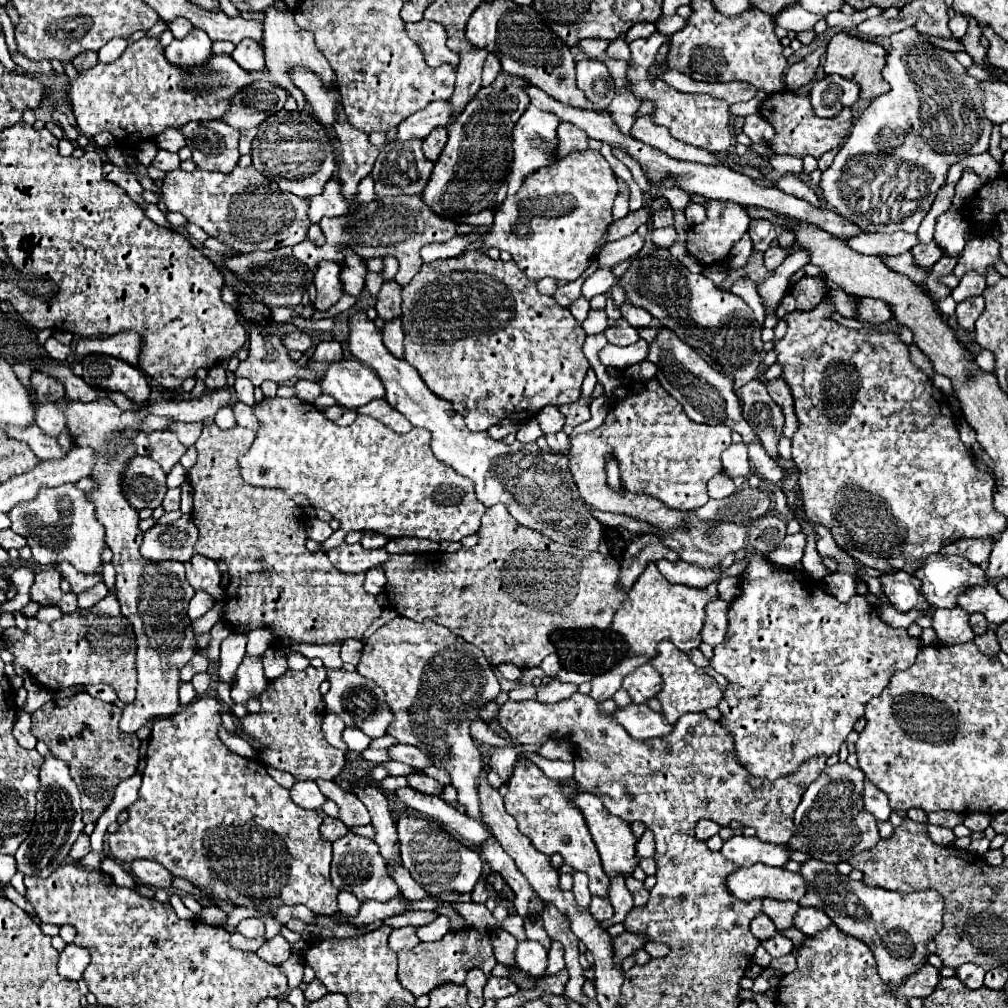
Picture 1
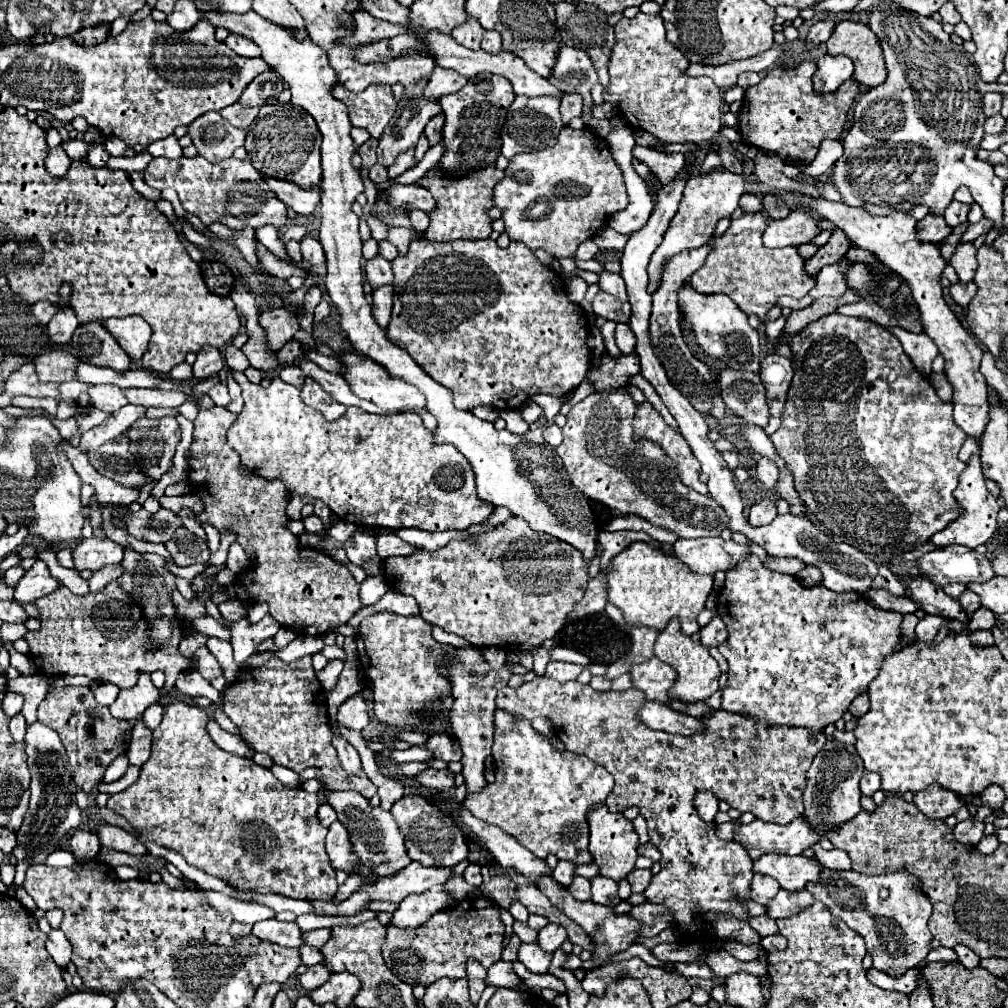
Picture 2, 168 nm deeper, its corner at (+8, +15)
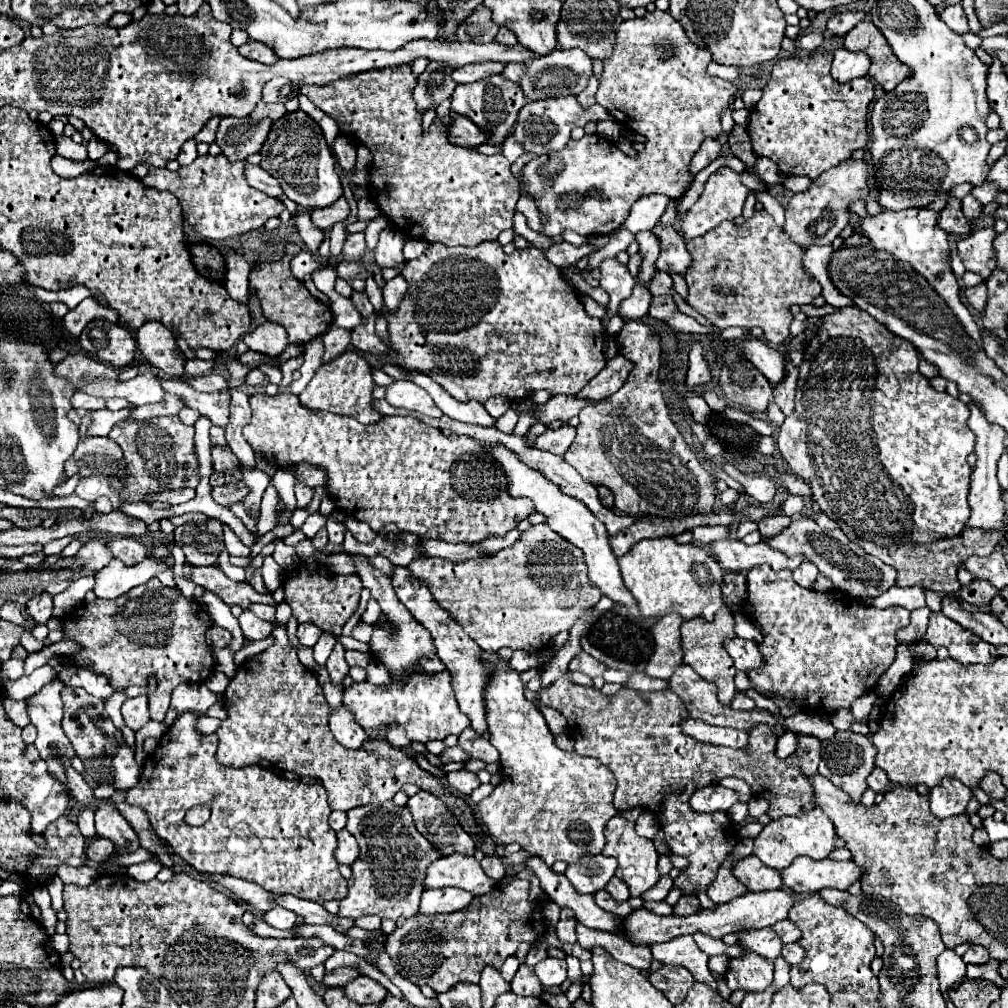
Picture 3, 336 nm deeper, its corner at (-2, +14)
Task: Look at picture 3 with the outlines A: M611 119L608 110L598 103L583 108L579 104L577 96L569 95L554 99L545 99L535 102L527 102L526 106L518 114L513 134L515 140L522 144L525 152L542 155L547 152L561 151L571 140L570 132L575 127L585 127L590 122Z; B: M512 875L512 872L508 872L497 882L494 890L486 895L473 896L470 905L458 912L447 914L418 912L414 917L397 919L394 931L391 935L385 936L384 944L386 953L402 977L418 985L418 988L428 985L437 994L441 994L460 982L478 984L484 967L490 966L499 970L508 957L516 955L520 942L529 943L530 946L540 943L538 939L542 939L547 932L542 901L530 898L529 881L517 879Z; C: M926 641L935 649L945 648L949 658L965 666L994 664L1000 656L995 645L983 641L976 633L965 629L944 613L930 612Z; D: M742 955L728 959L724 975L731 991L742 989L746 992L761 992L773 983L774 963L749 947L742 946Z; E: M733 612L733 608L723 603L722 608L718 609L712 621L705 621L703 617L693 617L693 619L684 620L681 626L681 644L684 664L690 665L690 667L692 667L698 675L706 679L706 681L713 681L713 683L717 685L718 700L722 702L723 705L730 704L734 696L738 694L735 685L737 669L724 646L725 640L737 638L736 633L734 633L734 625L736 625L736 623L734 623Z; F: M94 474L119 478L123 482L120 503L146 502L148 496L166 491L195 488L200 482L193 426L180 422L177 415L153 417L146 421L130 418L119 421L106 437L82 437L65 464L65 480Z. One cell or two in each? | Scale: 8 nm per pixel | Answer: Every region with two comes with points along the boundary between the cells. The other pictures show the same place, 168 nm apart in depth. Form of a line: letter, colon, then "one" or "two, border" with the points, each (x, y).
A: one
B: one
C: one
D: one
E: one
F: two, border (106, 436), (111, 438), (122, 452), (125, 463), (125, 476), (123, 480)

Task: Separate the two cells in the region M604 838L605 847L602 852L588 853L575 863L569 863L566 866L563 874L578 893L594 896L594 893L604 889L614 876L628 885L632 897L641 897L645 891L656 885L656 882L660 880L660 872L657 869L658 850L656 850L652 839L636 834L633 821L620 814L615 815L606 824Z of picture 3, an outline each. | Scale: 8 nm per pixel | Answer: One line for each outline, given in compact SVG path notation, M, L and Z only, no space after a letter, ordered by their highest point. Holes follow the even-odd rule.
M620 814L615 815L606 824L604 838L605 847L602 849L602 854L617 860L618 868L616 868L615 876L628 885L630 896L641 897L645 891L656 885L656 882L660 880L660 872L657 869L658 850L652 839L636 834L633 821Z
M588 853L566 866L564 876L580 894L593 895L615 876L617 860L600 853Z

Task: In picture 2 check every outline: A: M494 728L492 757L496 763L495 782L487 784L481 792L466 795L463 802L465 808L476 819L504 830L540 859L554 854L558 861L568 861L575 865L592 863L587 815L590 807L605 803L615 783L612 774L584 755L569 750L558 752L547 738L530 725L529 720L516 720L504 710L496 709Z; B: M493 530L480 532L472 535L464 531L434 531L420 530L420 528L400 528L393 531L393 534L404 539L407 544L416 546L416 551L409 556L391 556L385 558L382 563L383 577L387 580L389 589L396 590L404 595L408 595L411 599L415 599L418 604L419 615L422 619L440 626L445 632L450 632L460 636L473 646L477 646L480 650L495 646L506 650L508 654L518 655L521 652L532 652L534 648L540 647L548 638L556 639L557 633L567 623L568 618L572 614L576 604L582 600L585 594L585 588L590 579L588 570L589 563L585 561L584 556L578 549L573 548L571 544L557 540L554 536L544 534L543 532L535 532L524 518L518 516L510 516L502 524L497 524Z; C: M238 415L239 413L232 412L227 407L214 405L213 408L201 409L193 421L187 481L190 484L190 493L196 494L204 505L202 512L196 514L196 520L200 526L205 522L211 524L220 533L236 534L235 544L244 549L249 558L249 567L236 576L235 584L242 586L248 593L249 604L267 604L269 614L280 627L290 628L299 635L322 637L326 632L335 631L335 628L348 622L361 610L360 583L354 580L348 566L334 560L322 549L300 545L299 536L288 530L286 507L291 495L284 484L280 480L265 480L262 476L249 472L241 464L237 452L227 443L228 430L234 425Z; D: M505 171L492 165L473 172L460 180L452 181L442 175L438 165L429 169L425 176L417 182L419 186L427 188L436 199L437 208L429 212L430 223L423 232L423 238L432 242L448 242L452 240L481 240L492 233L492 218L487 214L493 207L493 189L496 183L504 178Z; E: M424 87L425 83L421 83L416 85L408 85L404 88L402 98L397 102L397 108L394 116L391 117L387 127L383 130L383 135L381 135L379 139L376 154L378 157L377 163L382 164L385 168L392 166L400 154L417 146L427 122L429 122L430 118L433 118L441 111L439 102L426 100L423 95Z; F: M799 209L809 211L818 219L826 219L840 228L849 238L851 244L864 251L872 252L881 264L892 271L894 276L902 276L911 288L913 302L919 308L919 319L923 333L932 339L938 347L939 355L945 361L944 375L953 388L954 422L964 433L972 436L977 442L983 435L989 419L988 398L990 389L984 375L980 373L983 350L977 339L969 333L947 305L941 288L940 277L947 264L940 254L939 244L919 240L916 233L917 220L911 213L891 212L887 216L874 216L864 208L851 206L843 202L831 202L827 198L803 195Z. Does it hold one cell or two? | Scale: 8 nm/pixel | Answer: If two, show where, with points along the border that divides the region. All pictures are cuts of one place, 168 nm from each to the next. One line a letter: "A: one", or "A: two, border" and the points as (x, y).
A: one
B: two, border (473, 536), (454, 538), (432, 550), (416, 549)
C: one
D: one
E: one
F: one

